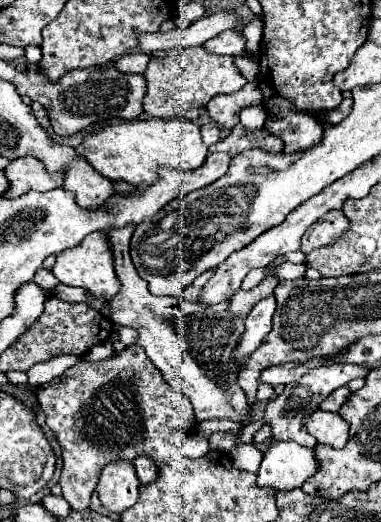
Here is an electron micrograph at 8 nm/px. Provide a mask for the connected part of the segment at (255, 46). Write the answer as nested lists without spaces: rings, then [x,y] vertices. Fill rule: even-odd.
[[[254,17],[248,25],[246,25],[246,29],[242,31],[244,33],[244,37],[248,39],[248,51],[252,53],[260,53],[260,41],[262,41],[262,21],[258,19],[258,17]]]

